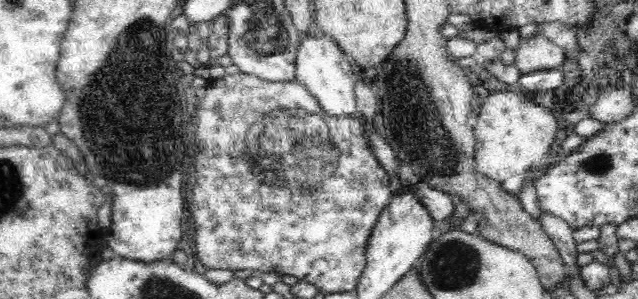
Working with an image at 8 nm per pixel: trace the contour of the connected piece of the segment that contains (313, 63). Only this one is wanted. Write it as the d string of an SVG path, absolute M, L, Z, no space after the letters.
M324 35L324 38L306 38L301 40L297 50L295 80L304 85L321 107L334 115L351 115L357 113L355 101L354 70L346 54L341 51L337 41Z

